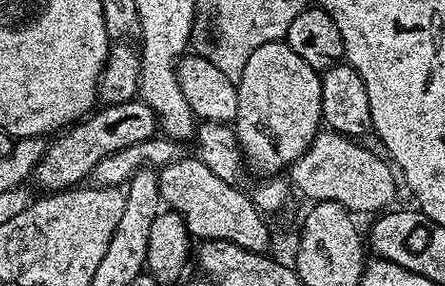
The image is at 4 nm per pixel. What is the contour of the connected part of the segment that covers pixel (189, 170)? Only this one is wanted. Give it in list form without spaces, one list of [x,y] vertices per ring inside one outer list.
[[[183,156],[177,158],[172,164],[161,167],[158,170],[158,183],[160,184],[160,196],[163,203],[169,209],[177,211],[187,226],[191,239],[194,240],[228,240],[232,244],[240,244],[240,248],[248,248],[257,254],[269,251],[270,246],[270,226],[261,210],[254,205],[249,193],[232,182],[220,180],[220,176],[215,176],[209,168],[203,164],[196,156]]]

